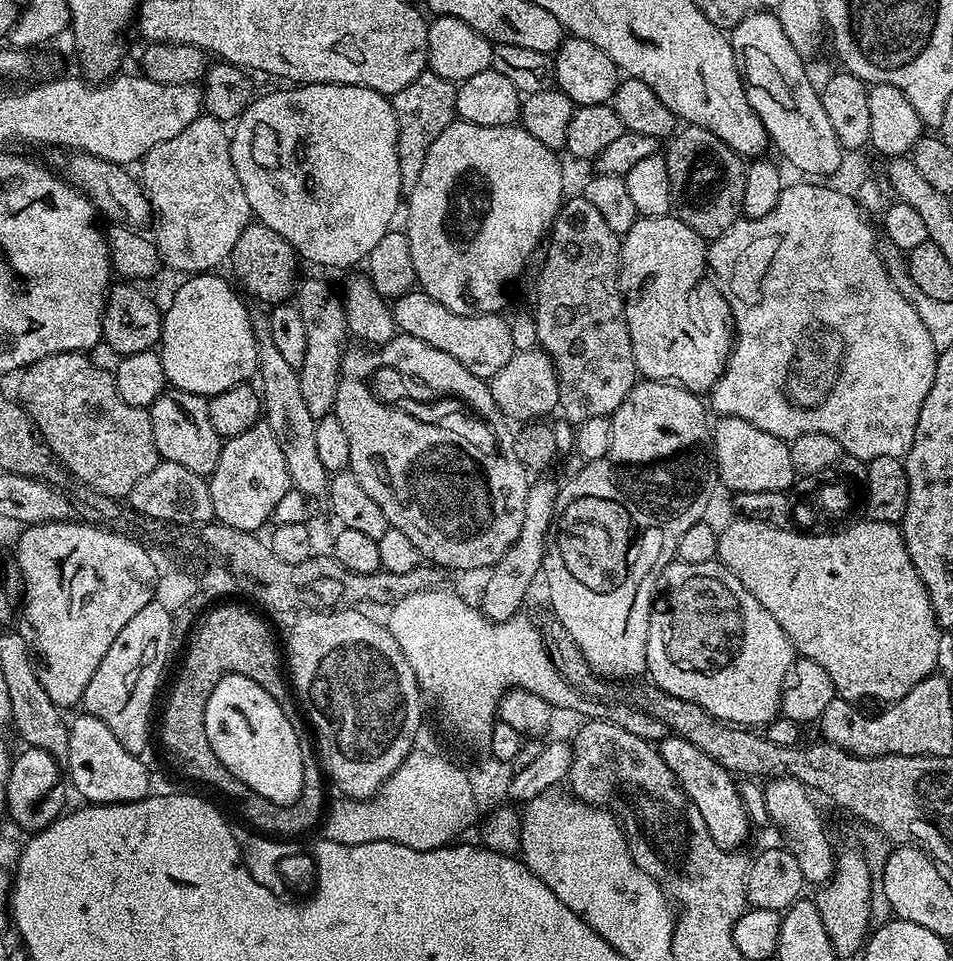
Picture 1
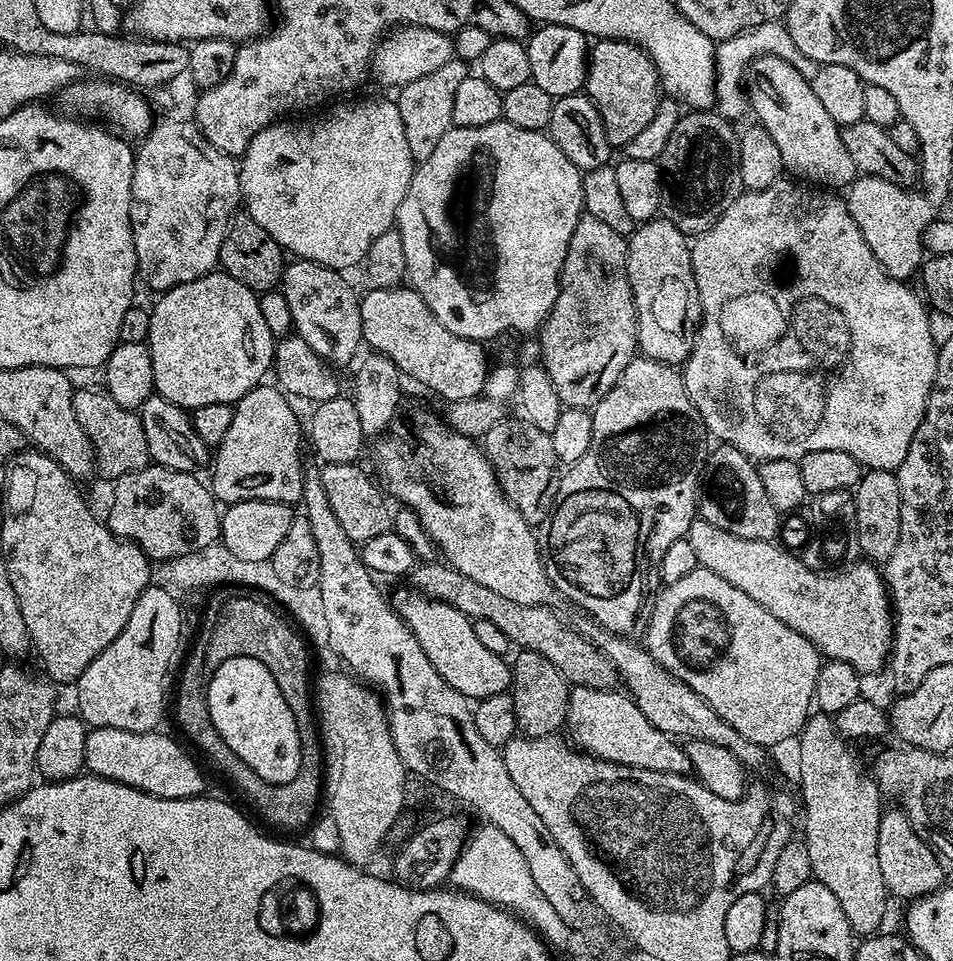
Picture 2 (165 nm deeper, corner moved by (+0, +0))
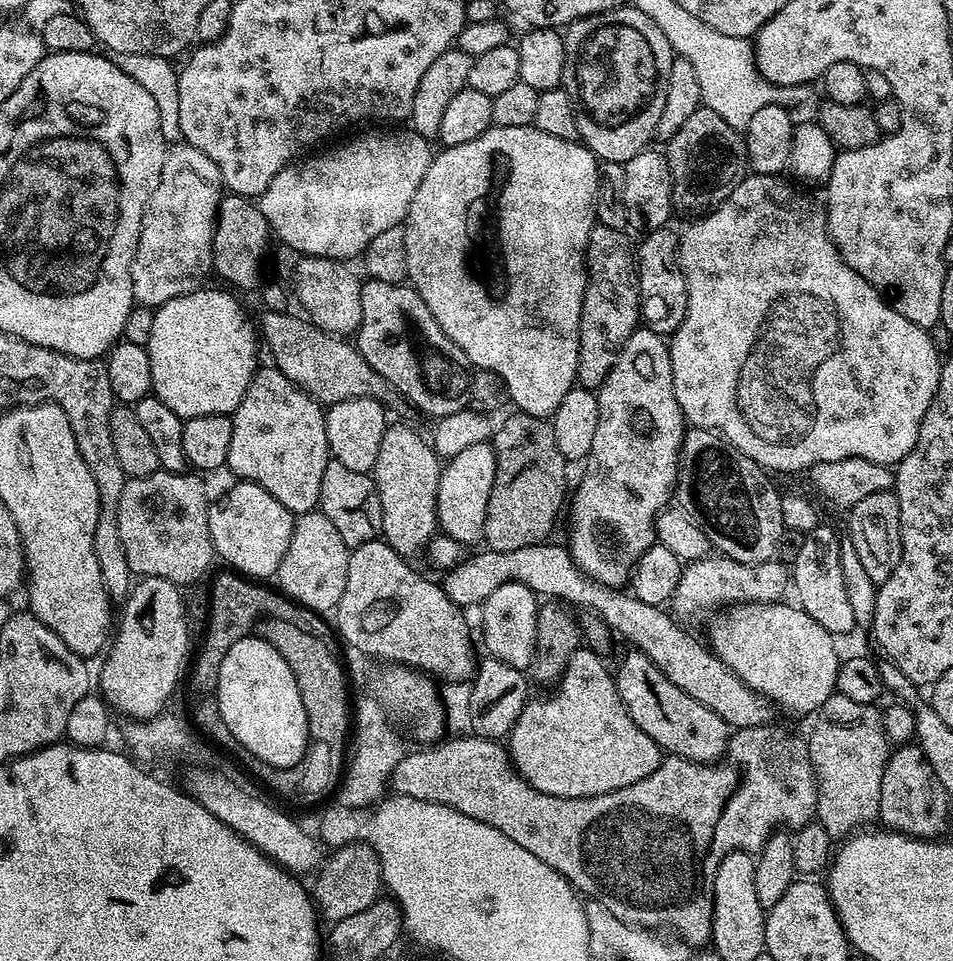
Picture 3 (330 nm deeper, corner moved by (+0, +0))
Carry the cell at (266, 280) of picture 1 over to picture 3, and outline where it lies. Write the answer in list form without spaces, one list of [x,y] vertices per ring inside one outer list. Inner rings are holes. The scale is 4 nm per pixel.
[[[225,195],[216,215],[216,233],[212,239],[212,266],[215,275],[220,275],[225,285],[233,284],[228,285],[233,289],[252,288],[257,283],[256,288],[261,283],[264,259],[268,256],[268,236],[270,240],[270,229],[259,203],[246,196]]]

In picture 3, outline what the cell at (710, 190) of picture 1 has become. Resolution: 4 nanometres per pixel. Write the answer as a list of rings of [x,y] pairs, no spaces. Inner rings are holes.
[[[703,106],[666,141],[666,155],[672,179],[672,210],[677,217],[699,218],[713,212],[750,172],[743,135]]]

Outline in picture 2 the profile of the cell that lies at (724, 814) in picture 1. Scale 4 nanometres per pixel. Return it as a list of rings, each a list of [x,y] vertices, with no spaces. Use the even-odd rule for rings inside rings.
[[[573,687],[566,728],[567,731],[572,731],[571,739],[583,751],[598,757],[599,760],[679,776],[687,776],[692,772],[692,763],[685,745],[655,728],[650,718],[646,718],[646,714],[638,710],[631,696],[623,691]]]

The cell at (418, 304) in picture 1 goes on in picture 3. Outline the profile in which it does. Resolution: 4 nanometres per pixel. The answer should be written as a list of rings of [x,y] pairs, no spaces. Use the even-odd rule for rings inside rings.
[[[368,278],[360,285],[362,290],[362,322],[354,333],[354,343],[362,358],[370,362],[370,366],[390,386],[395,388],[409,405],[413,404],[420,412],[425,412],[431,418],[449,416],[459,412],[465,407],[468,395],[468,384],[473,374],[466,354],[434,322],[434,314],[430,314],[430,306],[422,302],[422,298],[416,293],[416,289],[407,283],[391,284],[390,282],[378,282]]]

